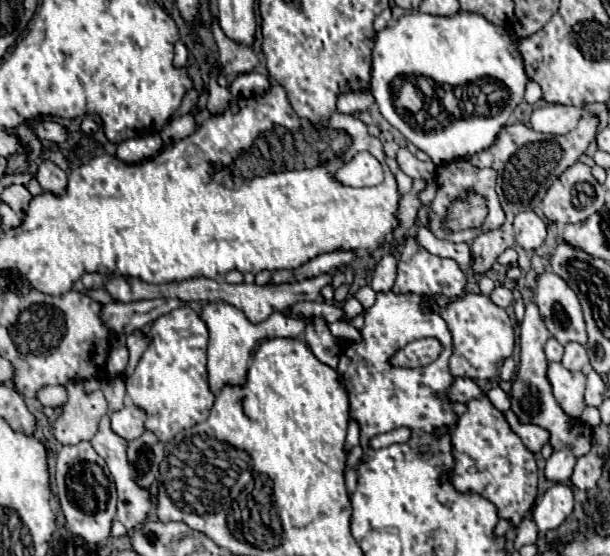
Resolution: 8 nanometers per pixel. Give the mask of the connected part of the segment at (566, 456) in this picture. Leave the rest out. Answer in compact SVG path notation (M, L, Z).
M554 452L544 466L544 476L548 482L564 484L572 476L574 464L576 464L576 460L574 460L574 456L570 456L570 452Z

